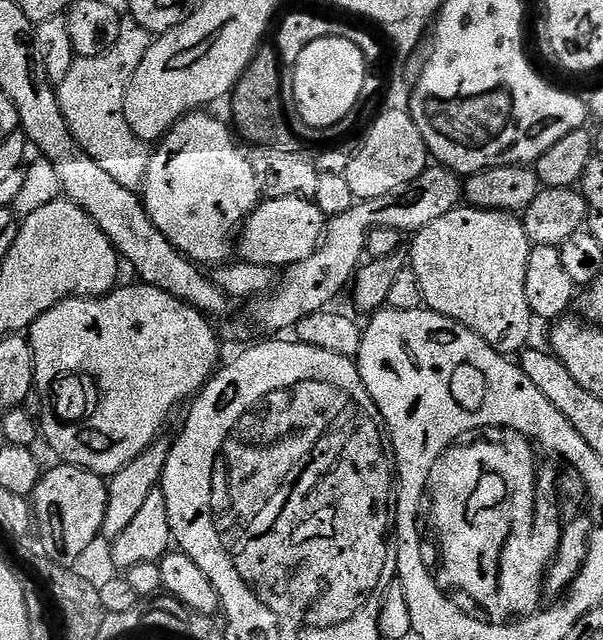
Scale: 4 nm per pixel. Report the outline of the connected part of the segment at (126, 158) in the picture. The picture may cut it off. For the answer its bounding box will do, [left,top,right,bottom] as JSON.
[57,17,153,191]

